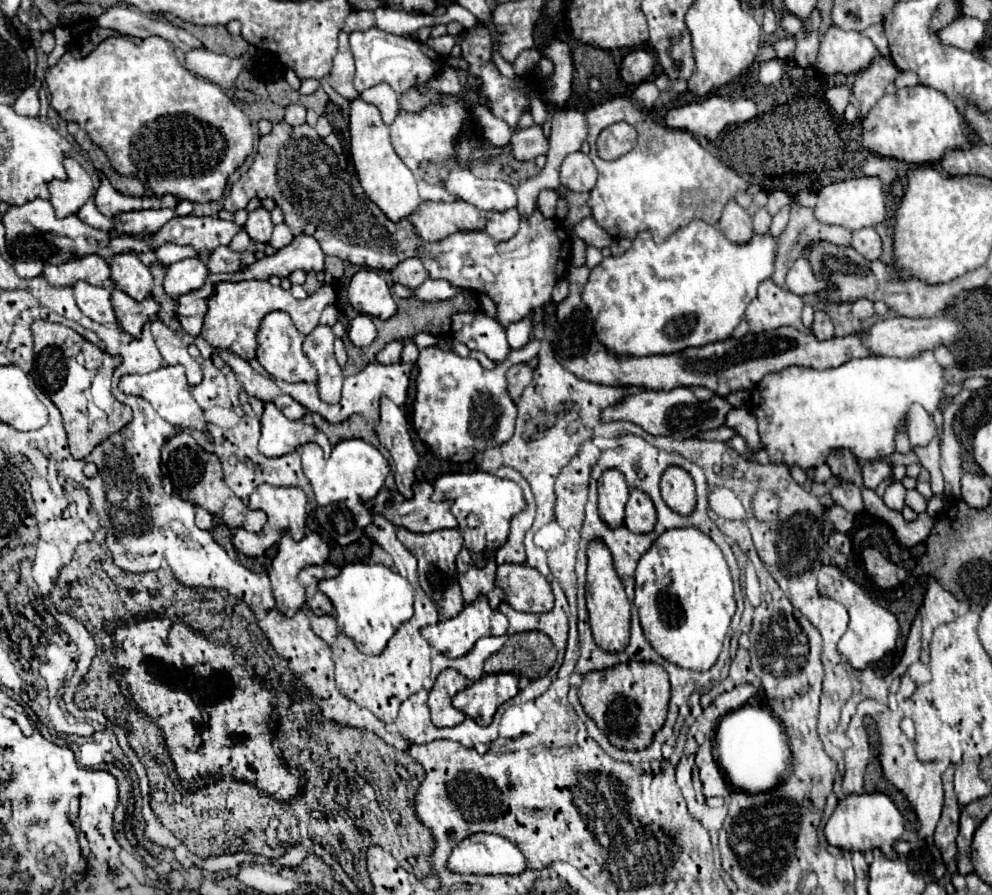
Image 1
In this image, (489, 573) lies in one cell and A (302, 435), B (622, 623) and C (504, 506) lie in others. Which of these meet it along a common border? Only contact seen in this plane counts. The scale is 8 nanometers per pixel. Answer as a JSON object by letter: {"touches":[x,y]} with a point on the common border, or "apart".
{"A":"apart","B":"apart","C":{"touches":[469,551]}}

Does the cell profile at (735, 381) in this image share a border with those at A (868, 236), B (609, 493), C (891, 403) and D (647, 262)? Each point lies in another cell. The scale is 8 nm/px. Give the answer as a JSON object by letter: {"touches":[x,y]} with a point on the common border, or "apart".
{"A":"apart","B":"apart","C":{"touches":[812,367]},"D":{"touches":[633,355]}}

